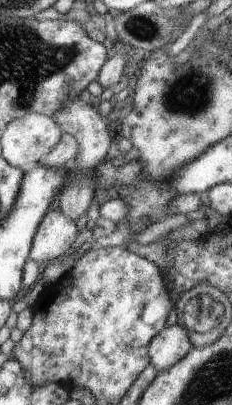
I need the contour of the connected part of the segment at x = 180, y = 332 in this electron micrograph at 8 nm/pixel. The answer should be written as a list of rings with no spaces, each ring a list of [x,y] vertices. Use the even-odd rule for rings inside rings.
[[[180,323],[167,325],[150,342],[148,348],[150,364],[158,371],[172,367],[192,349],[192,346],[183,325]]]

